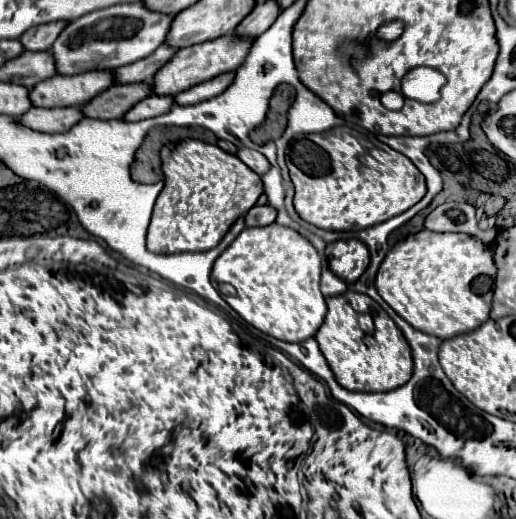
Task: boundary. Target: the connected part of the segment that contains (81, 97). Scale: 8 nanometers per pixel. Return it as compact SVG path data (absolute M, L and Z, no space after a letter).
M88 71L80 75L54 75L30 91L32 107L82 107L88 99L112 85L112 71Z

